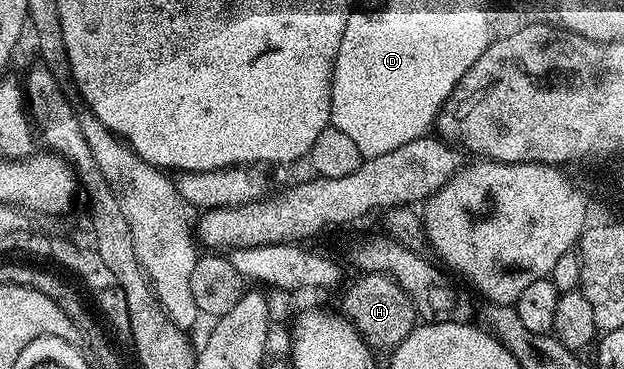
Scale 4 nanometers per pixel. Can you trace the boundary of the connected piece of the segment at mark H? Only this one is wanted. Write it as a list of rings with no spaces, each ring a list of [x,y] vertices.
[[[362,272],[361,277],[357,277],[345,289],[345,294],[341,297],[340,312],[348,318],[354,327],[361,333],[361,338],[374,350],[386,349],[392,351],[397,348],[397,344],[407,339],[409,332],[418,324],[419,314],[413,305],[413,298],[403,291],[403,287],[393,277],[388,277],[385,273]]]

